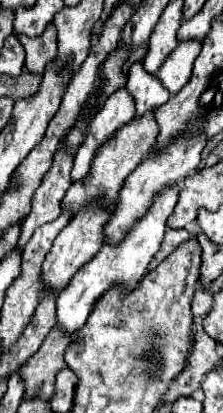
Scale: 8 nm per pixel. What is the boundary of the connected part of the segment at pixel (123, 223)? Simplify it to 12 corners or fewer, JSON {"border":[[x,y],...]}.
{"border":[[205,137],[145,157],[119,191],[105,237],[119,243],[161,187],[197,169]]}

